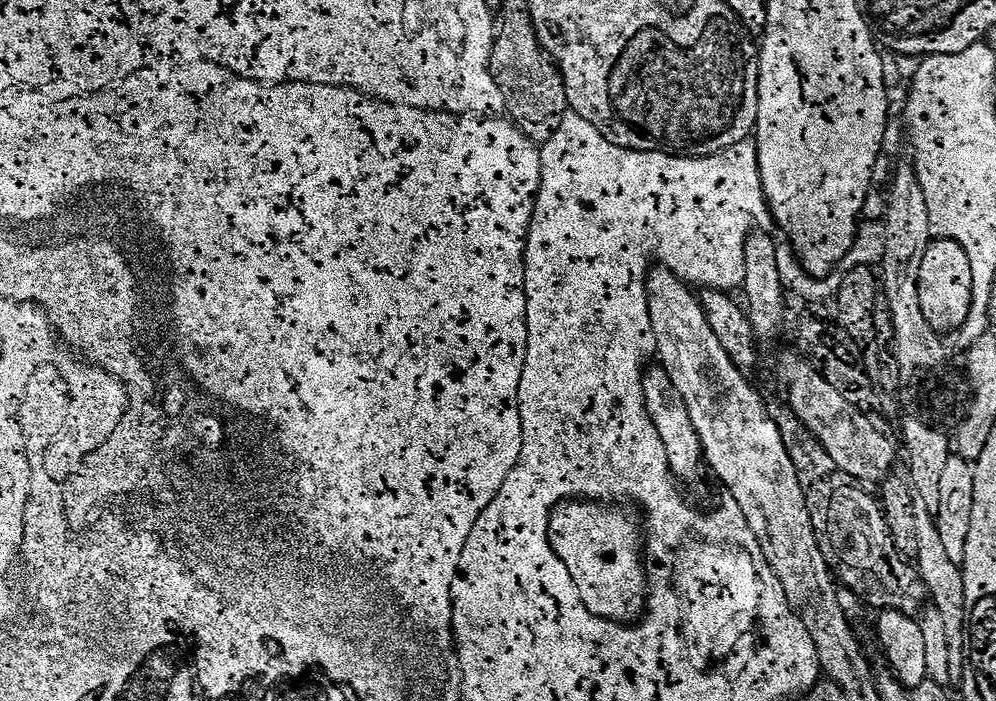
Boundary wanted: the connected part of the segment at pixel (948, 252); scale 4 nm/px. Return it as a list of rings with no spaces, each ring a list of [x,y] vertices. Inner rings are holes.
[[[933,239],[922,258],[918,297],[933,329],[960,328],[969,323],[974,312],[974,284],[973,263],[967,249],[957,240]]]

